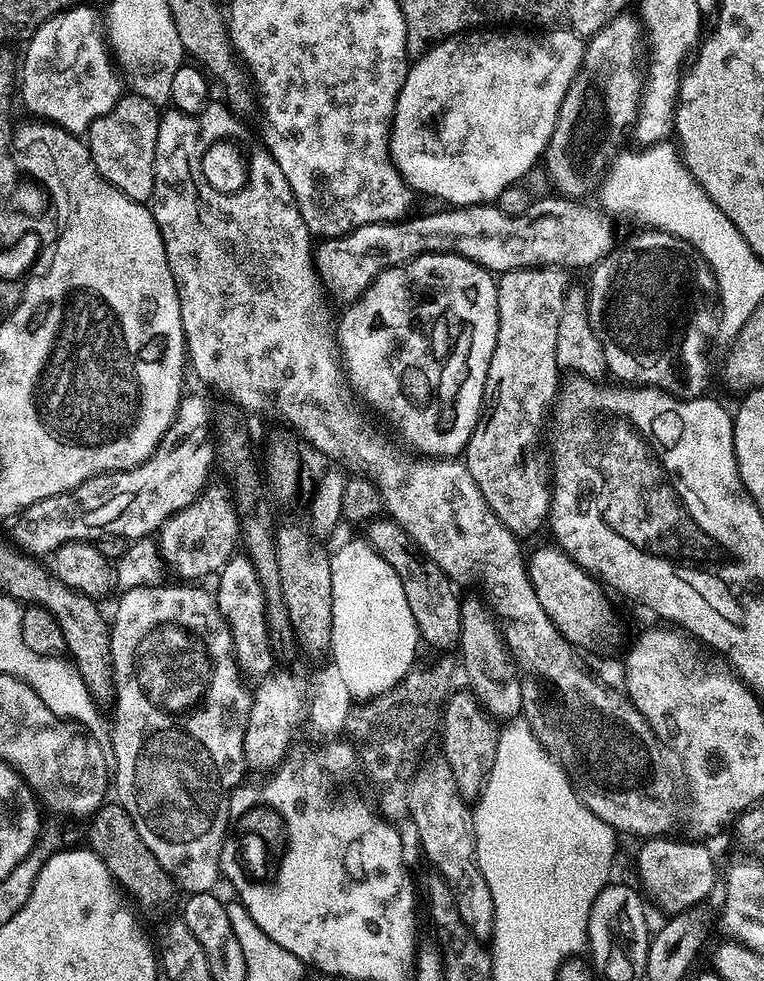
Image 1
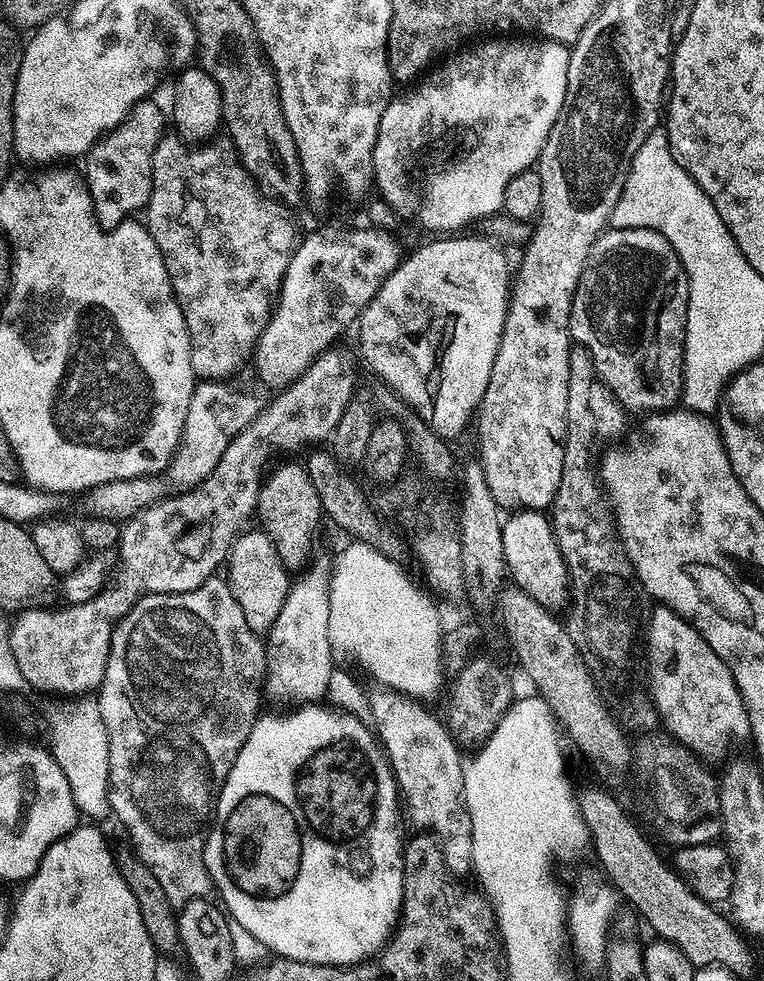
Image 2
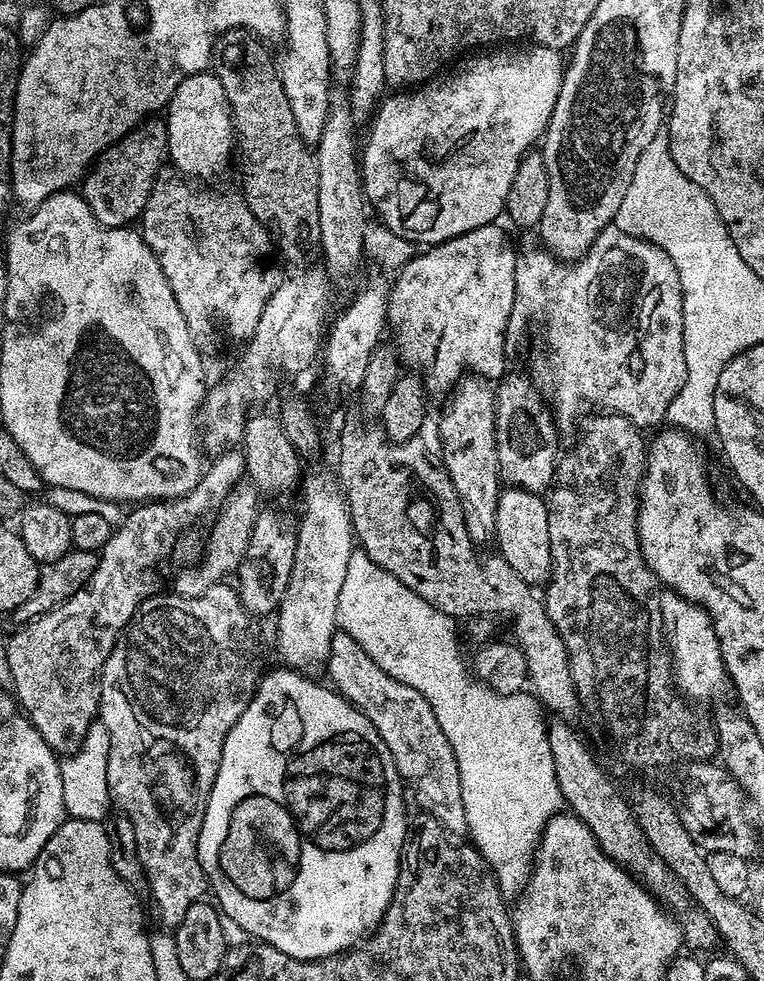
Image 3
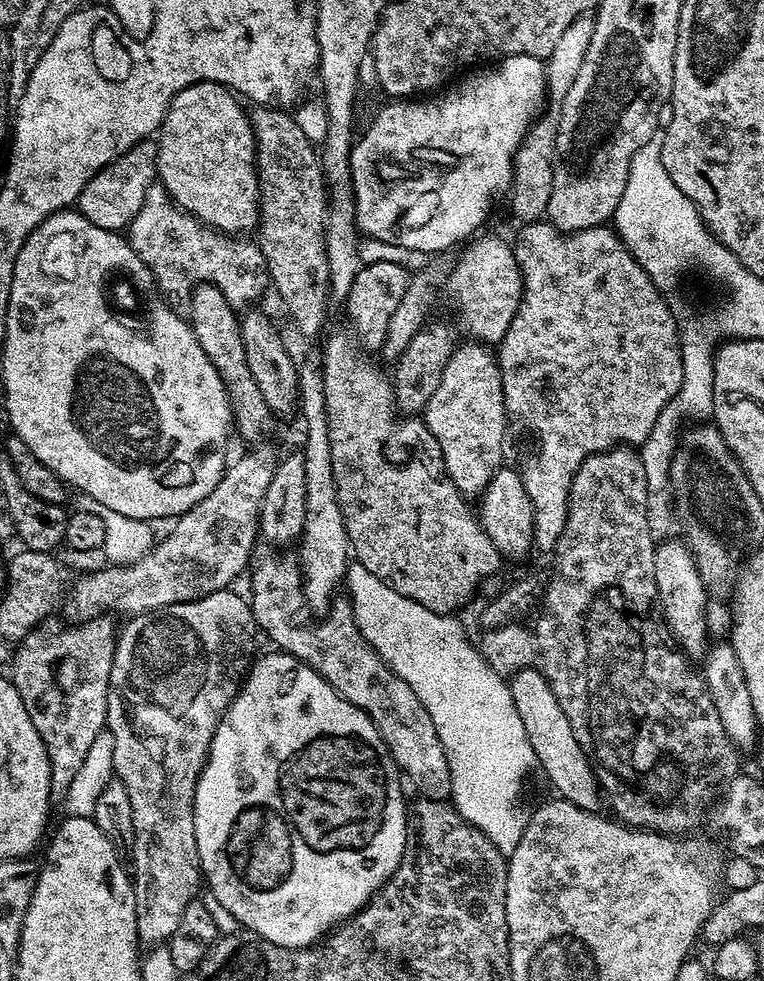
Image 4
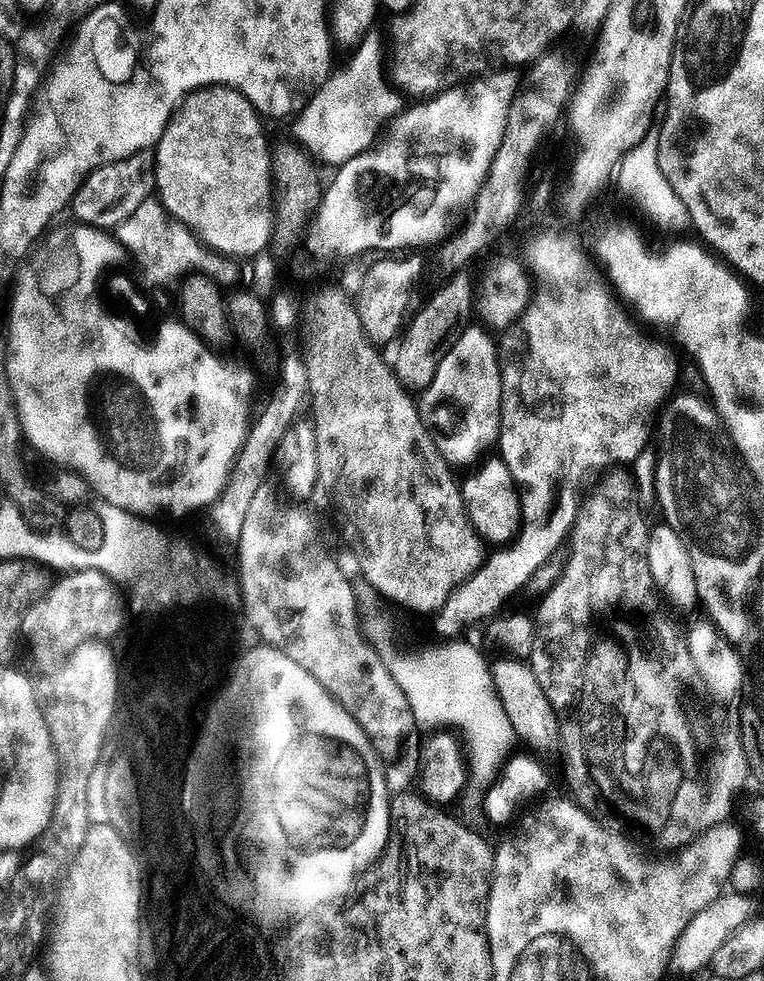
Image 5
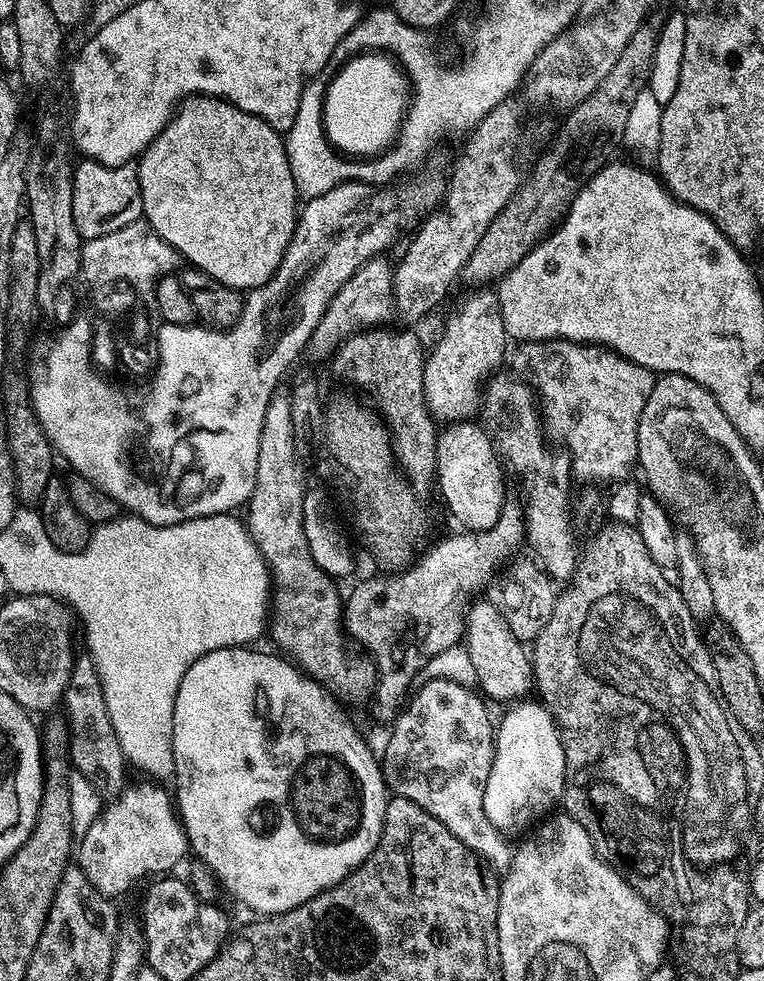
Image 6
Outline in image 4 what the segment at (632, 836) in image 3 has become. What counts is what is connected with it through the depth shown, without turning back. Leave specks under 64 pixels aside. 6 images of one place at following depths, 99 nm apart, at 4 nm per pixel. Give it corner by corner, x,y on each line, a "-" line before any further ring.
537,667
524,668
518,671
509,679
509,688
511,697
514,698
515,708
522,718
523,725
526,726
527,736
530,738
531,748
535,750
537,763
539,767
546,772
551,784
554,786
555,792
561,799
568,800
571,804
578,806
580,809
588,811
597,811
601,800
602,792
599,787
599,781
596,773
592,769
592,765
585,757
584,751
578,744
578,740
574,737
574,730
570,727
570,720
566,718
565,711
562,710
561,704
552,692
552,687
545,679
543,671

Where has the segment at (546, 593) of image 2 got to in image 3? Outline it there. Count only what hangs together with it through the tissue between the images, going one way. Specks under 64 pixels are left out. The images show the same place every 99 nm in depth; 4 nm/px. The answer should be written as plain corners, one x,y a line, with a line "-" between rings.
520,488
501,491
496,511
496,539
499,555
533,586
547,585
552,575
550,554
550,530
548,529
548,505
537,493
524,492

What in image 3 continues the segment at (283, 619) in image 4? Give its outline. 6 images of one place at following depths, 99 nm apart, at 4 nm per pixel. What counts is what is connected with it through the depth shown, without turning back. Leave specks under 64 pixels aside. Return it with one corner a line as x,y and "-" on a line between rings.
343,630
337,631
330,642
330,652
326,661
328,676
332,679
331,687
343,699
352,703
362,715
368,719
368,723
374,726
374,730
386,742
390,754
396,763
396,769
400,771
400,779
405,785
410,786
410,792
416,795
416,800
421,804
427,815
438,818
442,826
453,838
460,838
468,832
466,822
466,806
462,802
462,778
458,770
458,762
446,734
442,734
442,726
438,726
438,718
434,718
434,710
430,710
430,702
414,686
406,686
406,682
398,682
394,677
388,676
354,638

